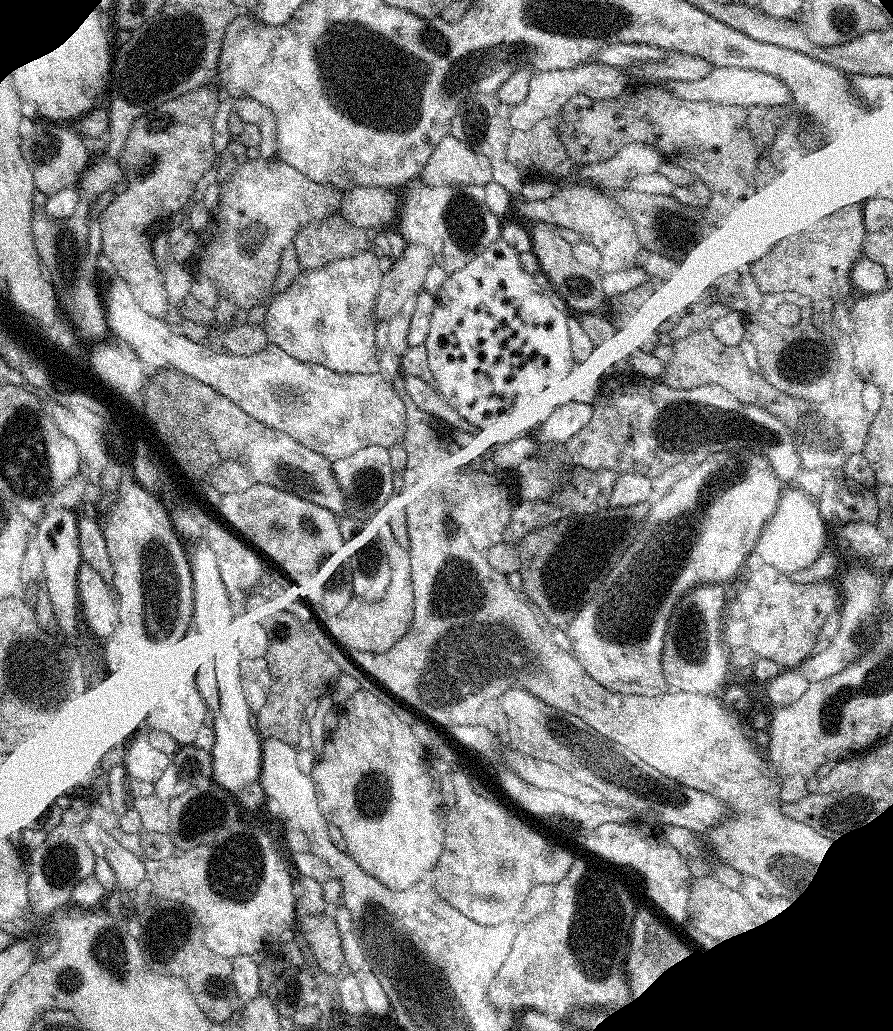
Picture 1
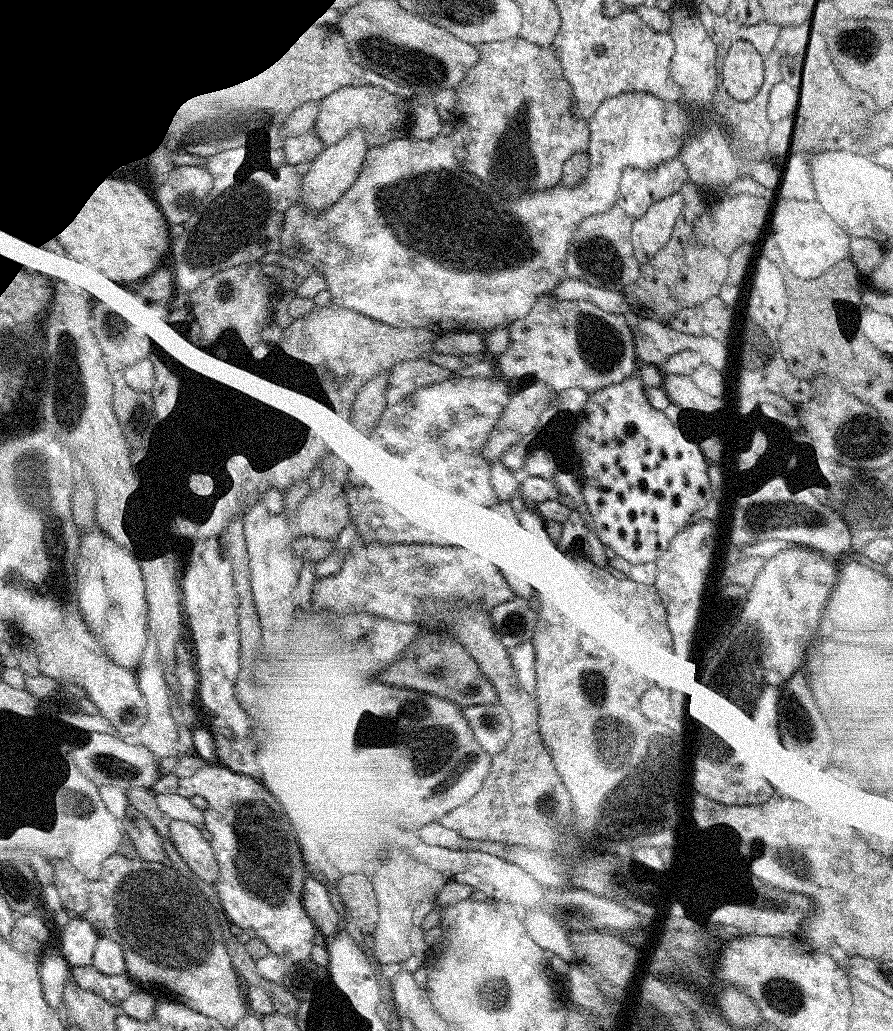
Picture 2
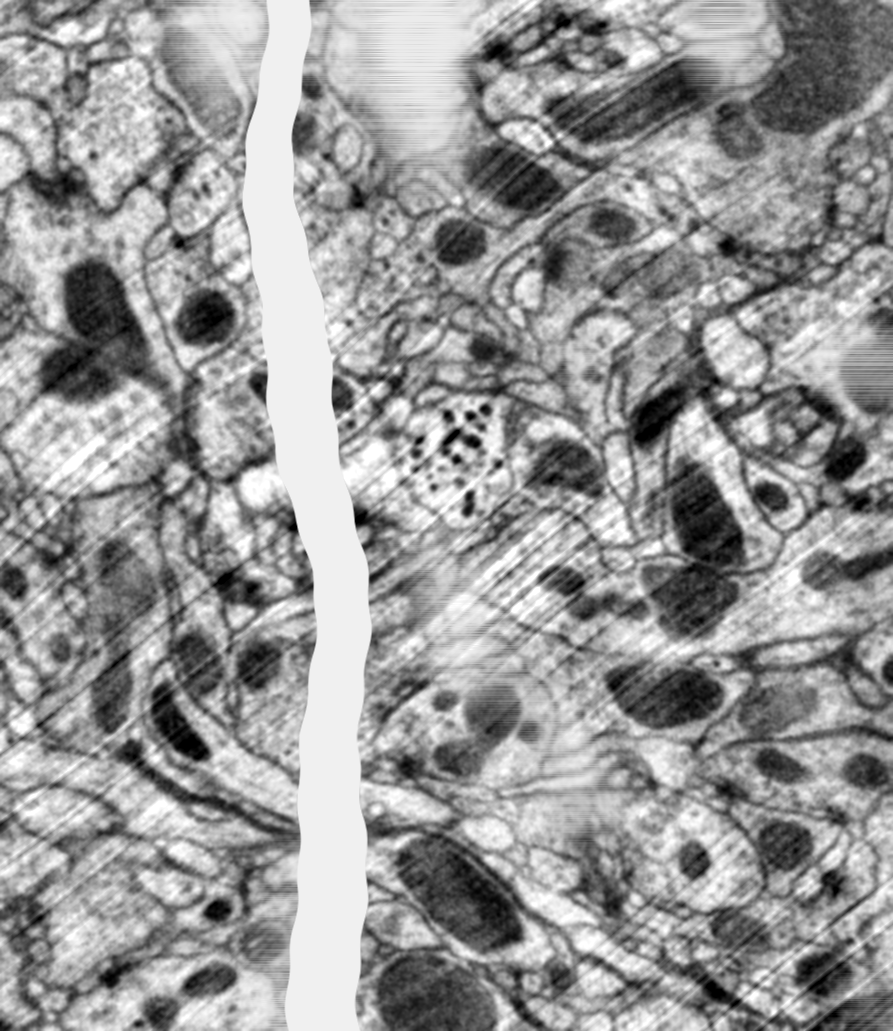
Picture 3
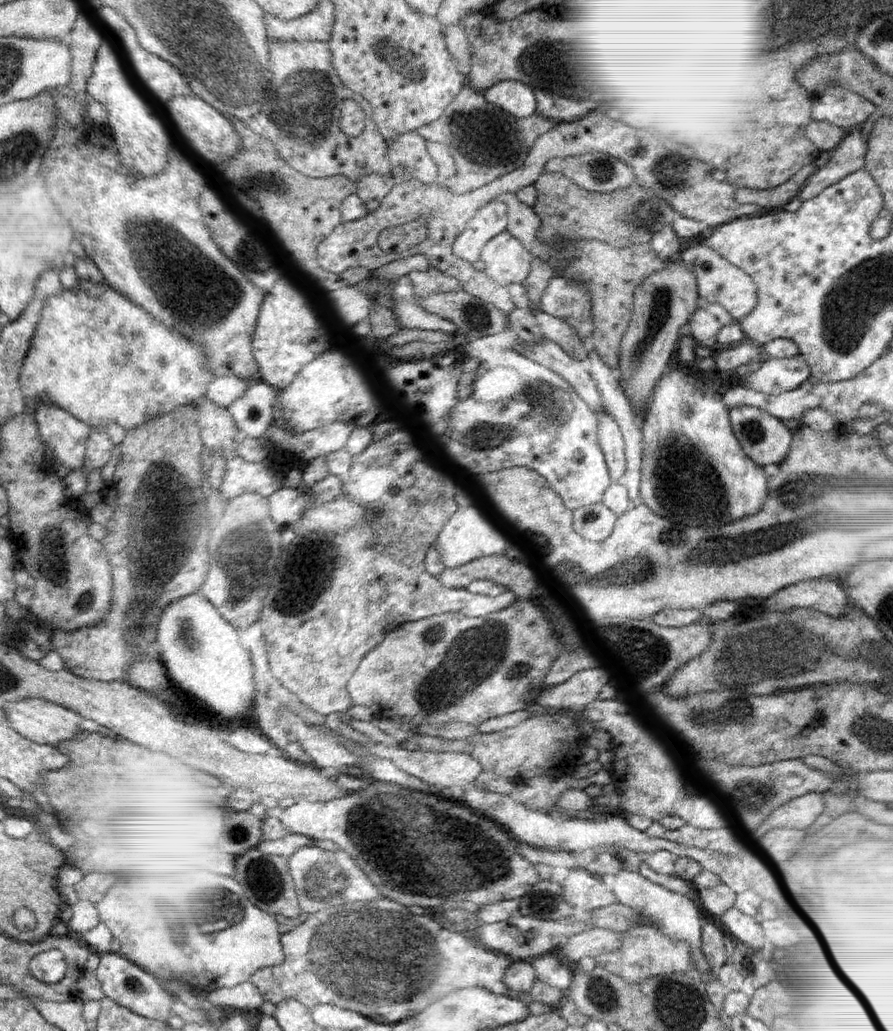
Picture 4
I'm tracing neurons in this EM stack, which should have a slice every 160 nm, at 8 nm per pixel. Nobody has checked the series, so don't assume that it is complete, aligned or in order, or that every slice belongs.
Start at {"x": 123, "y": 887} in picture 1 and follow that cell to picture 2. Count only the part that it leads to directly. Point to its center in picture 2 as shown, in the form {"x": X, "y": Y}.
{"x": 173, "y": 1023}

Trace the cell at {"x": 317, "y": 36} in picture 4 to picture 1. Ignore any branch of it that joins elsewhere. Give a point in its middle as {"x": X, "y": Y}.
{"x": 784, "y": 0}

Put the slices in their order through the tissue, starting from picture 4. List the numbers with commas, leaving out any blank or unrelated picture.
4, 3, 2, 1

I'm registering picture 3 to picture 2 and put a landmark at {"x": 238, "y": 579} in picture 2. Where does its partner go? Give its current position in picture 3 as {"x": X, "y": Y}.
{"x": 181, "y": 720}

